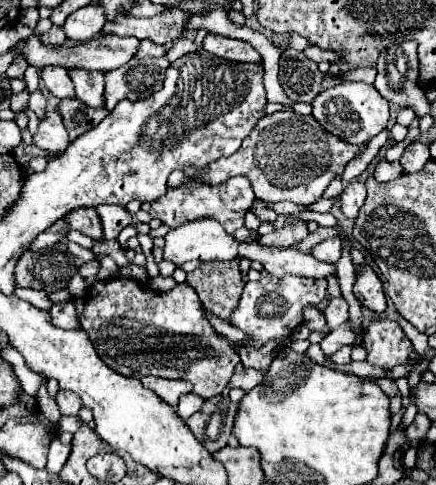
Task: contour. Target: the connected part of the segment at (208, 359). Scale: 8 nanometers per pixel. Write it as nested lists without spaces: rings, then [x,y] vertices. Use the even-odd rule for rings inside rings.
[[[133,279],[95,281],[89,287],[85,311],[79,317],[97,355],[113,371],[127,377],[165,377],[193,383],[195,395],[209,399],[219,395],[233,375],[239,355],[213,331],[203,315],[203,305],[187,283],[175,285],[167,293],[143,289]],[[183,363],[185,367],[179,367]]]

